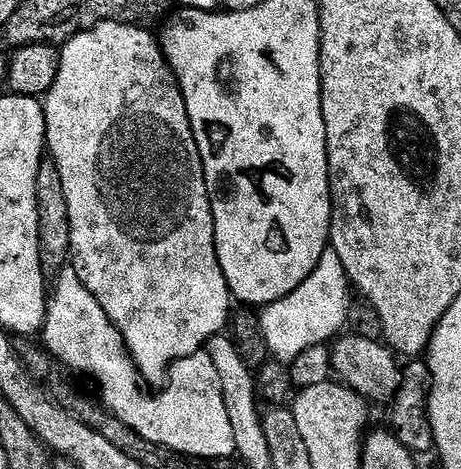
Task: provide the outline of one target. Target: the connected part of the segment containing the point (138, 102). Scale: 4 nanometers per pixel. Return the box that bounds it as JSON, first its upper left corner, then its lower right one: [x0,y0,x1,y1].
[43,21,233,387]

